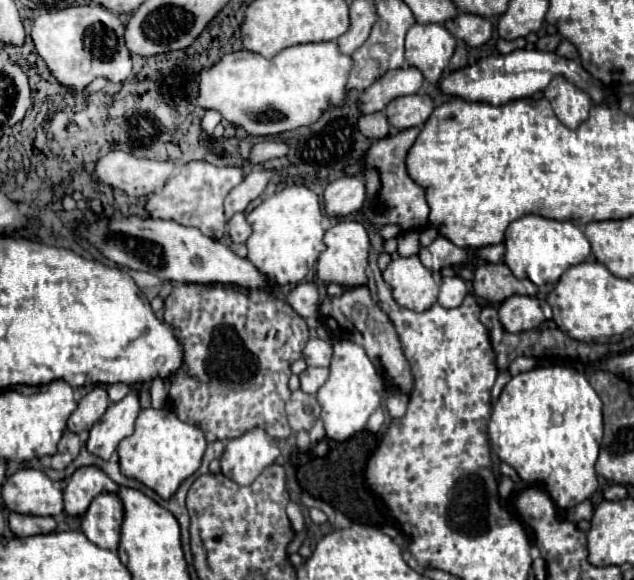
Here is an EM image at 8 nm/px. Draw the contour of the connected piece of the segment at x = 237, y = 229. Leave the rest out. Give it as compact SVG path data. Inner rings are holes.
M236 213L228 221L228 233L234 243L246 243L246 239L250 237L250 225L248 225L244 213Z

